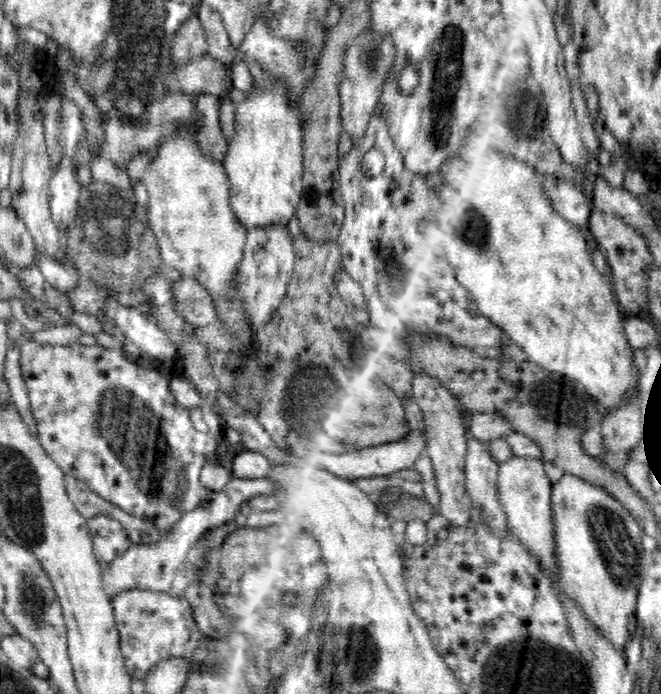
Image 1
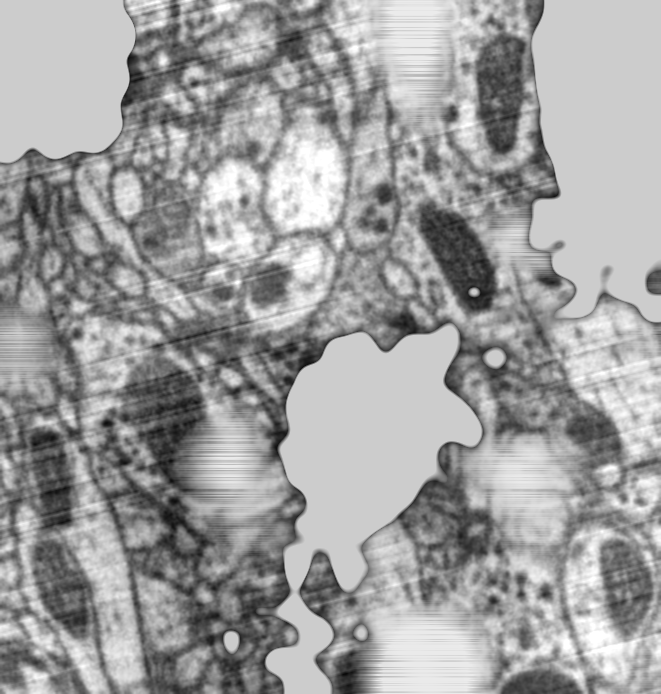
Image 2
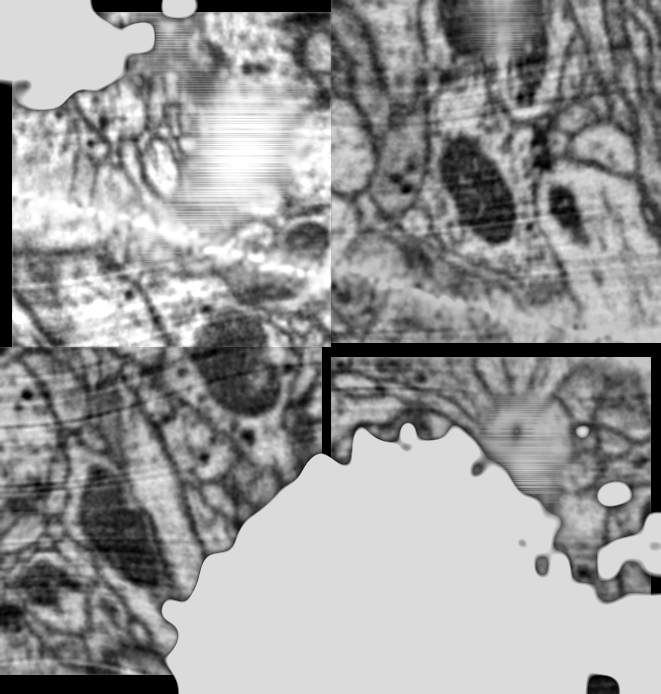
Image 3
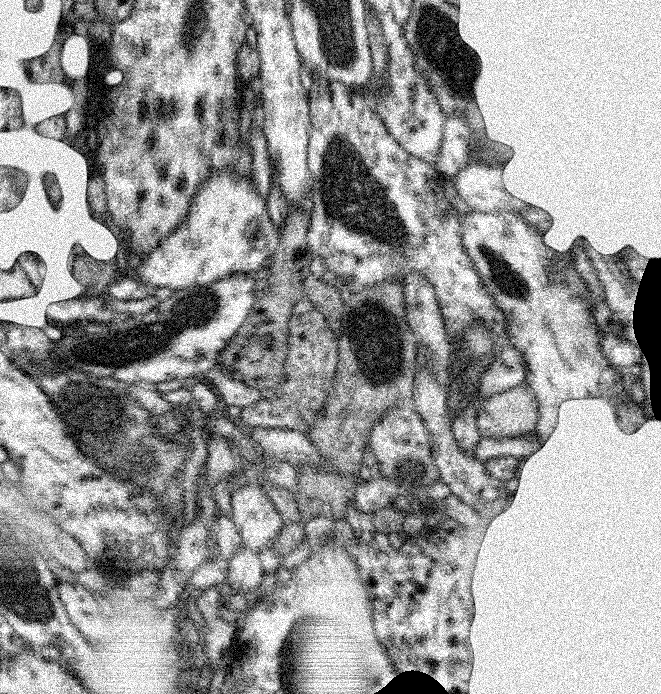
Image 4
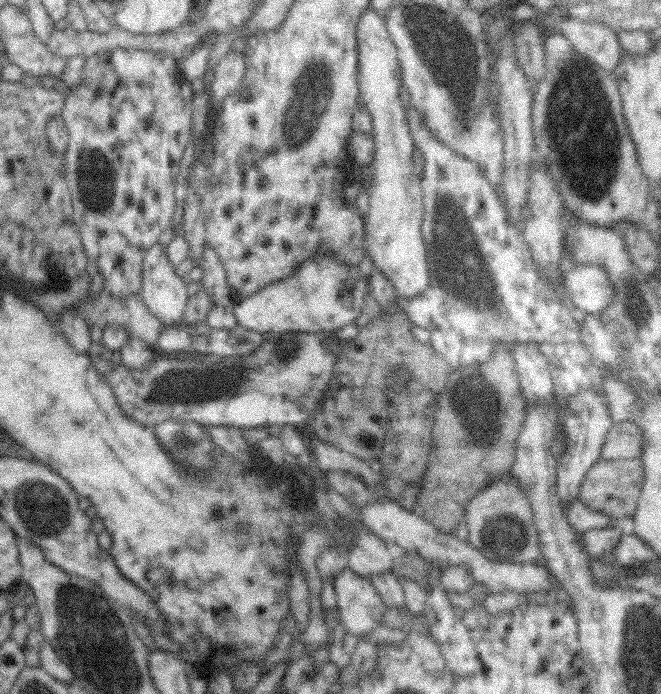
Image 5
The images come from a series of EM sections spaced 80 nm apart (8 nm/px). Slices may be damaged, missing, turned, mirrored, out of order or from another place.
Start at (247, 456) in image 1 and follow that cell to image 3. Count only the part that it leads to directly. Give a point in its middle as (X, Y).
(351, 382)

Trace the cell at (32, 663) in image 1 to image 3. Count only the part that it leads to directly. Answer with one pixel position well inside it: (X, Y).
(79, 557)

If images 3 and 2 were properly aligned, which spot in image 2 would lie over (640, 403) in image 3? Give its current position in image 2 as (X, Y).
(603, 455)

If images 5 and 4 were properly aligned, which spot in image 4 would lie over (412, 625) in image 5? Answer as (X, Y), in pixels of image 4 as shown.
(319, 556)

